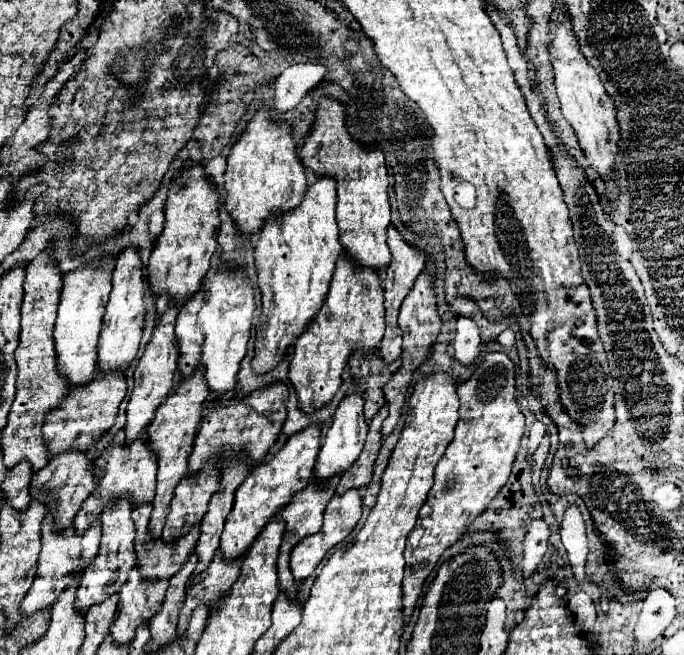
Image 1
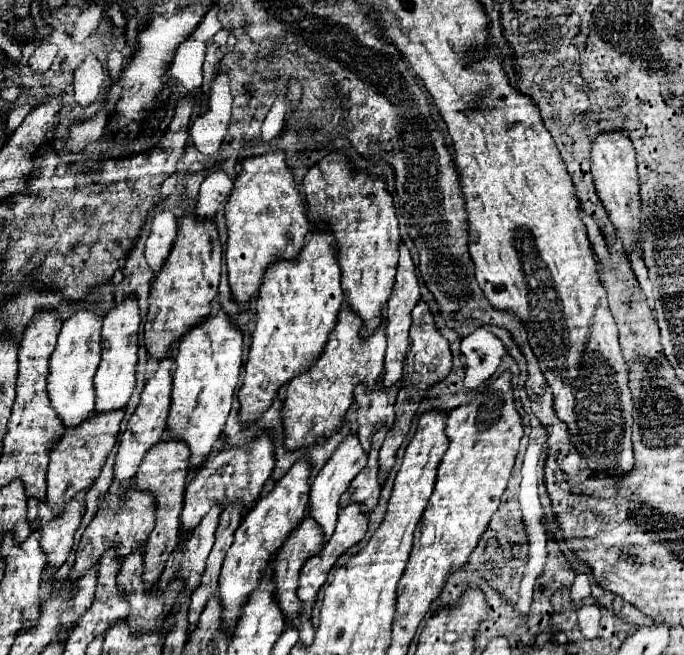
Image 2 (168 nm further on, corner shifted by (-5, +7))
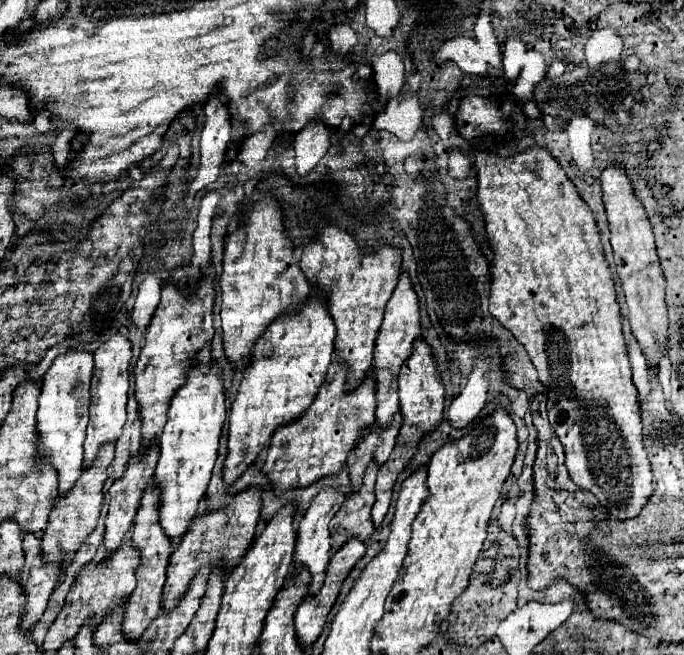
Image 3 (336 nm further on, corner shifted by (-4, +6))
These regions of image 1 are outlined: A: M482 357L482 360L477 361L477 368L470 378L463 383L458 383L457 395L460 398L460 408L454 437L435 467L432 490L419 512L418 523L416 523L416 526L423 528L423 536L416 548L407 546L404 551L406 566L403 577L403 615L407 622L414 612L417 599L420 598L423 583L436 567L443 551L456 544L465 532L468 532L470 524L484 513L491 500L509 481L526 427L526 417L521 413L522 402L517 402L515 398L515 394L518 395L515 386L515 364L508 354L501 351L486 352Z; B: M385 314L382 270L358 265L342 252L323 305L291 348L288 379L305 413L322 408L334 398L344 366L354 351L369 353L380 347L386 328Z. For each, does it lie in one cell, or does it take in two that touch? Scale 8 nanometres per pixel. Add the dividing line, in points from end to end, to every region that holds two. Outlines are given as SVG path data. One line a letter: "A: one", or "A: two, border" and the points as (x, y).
A: one
B: one

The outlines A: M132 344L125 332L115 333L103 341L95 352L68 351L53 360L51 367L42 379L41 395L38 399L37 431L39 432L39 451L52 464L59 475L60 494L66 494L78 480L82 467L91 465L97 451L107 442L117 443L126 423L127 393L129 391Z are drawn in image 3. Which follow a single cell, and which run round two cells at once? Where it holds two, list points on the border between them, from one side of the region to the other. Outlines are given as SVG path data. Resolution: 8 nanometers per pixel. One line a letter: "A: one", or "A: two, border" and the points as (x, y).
A: two, border (94, 353), (89, 383), (89, 409), (83, 443), (82, 466)

